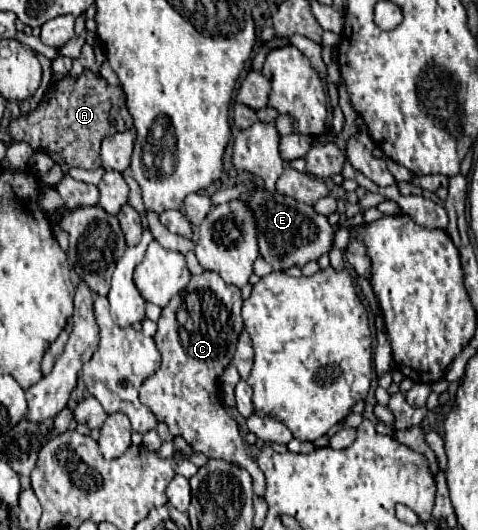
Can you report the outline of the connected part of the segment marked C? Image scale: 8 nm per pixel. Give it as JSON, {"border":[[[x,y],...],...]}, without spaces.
{"border":[[[212,271],[192,275],[186,289],[172,297],[162,309],[158,331],[154,335],[156,347],[162,355],[162,365],[154,375],[144,379],[140,401],[158,421],[168,425],[172,437],[182,437],[194,451],[200,451],[210,459],[224,459],[244,467],[252,477],[255,495],[262,497],[264,473],[248,457],[238,425],[228,415],[218,395],[218,379],[230,365],[240,331],[244,331],[240,309],[242,297],[238,287],[226,285],[224,279]]]}

